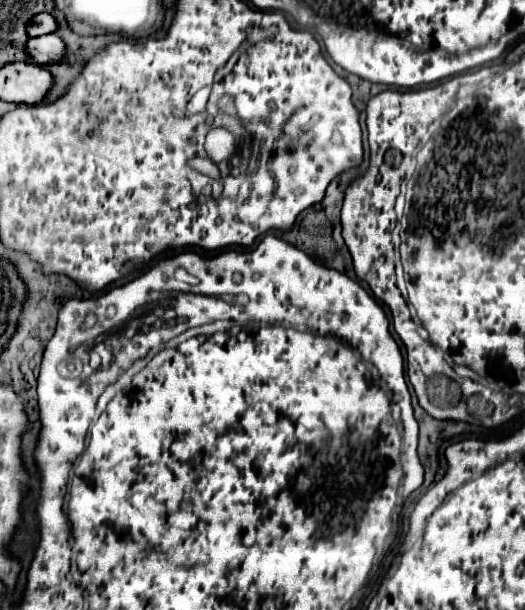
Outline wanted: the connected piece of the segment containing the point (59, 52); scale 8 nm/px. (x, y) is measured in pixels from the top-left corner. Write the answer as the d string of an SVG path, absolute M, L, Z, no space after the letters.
M54 33L30 37L26 41L26 53L32 59L32 63L36 63L36 65L48 65L48 63L60 61L64 51L66 51L66 47L64 47L62 39L56 37Z

